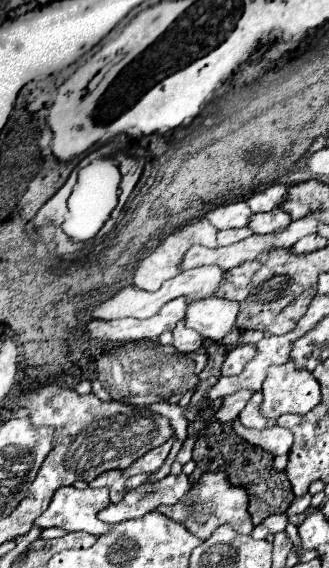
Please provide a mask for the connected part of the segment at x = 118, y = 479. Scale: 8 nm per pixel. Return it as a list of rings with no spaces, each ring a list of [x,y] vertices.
[[[106,471],[98,475],[94,481],[90,481],[90,487],[108,487],[110,489],[110,501],[116,503],[124,497],[124,477],[122,471]]]

